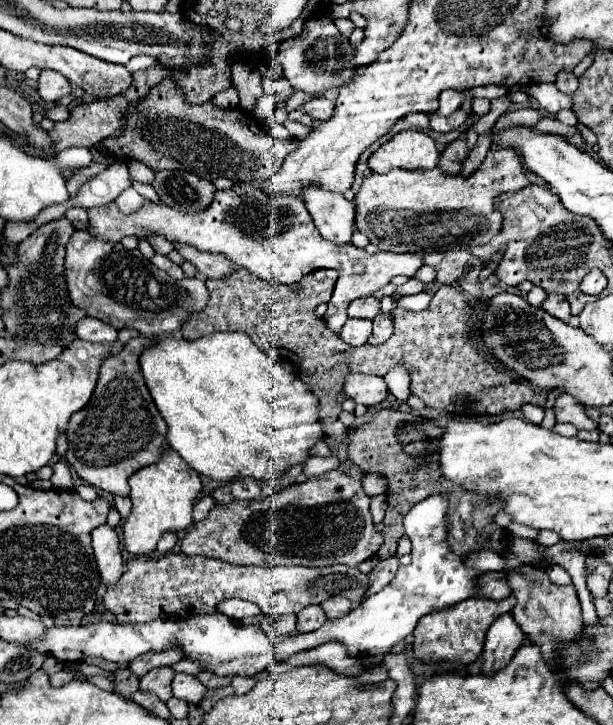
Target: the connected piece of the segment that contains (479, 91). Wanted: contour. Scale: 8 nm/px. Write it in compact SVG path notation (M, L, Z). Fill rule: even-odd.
M485 85L485 87L475 87L471 91L467 91L467 95L473 97L485 97L485 99L495 99L495 97L503 97L507 93L505 87L501 85Z

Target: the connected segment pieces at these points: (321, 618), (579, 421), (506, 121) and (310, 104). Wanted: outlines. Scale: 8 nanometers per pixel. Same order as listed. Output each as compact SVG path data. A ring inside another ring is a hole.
M309 605L297 613L297 633L311 633L319 629L327 621L323 609L319 605Z
M563 393L557 397L555 401L555 413L557 413L557 421L559 423L573 423L577 429L597 429L597 423L593 419L587 417L585 407L579 405L571 395Z
M519 109L519 111L507 111L497 119L499 129L503 129L503 125L535 125L543 115L535 109Z
M321 95L321 97L311 97L305 101L303 109L317 121L321 119L331 119L333 117L333 109L335 109L335 101L327 95Z

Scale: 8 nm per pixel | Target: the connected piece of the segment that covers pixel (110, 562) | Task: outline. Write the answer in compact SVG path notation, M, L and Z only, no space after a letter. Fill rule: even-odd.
M109 525L97 527L91 535L93 535L93 551L101 573L101 581L105 585L111 585L123 575L123 567L125 567L119 549L119 535Z

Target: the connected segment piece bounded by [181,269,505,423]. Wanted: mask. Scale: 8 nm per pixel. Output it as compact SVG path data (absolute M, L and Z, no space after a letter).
M237 269L223 279L207 279L209 301L203 311L195 313L195 317L189 317L183 323L181 337L193 341L217 331L243 331L259 349L269 353L273 359L285 359L291 353L299 353L299 375L303 375L305 383L319 397L321 423L337 421L341 413L337 397L343 391L343 381L349 371L387 375L391 367L403 365L411 375L413 395L423 399L427 407L439 411L457 403L457 415L469 413L469 403L475 401L473 397L479 391L491 389L497 385L497 381L503 381L505 369L493 363L493 359L487 357L487 353L481 353L477 343L471 341L471 305L459 289L451 285L441 287L431 301L433 307L419 313L407 309L391 311L395 333L383 345L371 347L369 343L365 343L361 347L351 347L343 343L343 339L335 331L327 329L325 321L315 315L317 305L331 299L335 279L337 271L333 269L313 271L303 277L301 291L291 291L287 285L263 281L247 269Z

